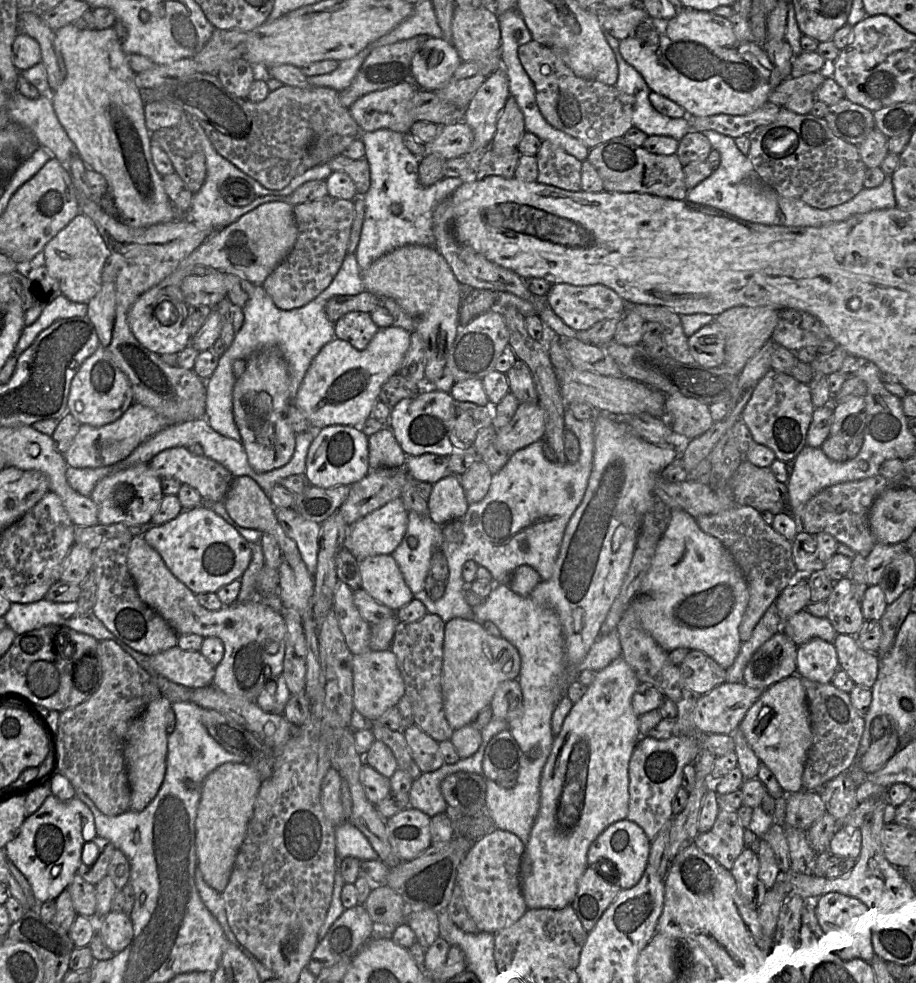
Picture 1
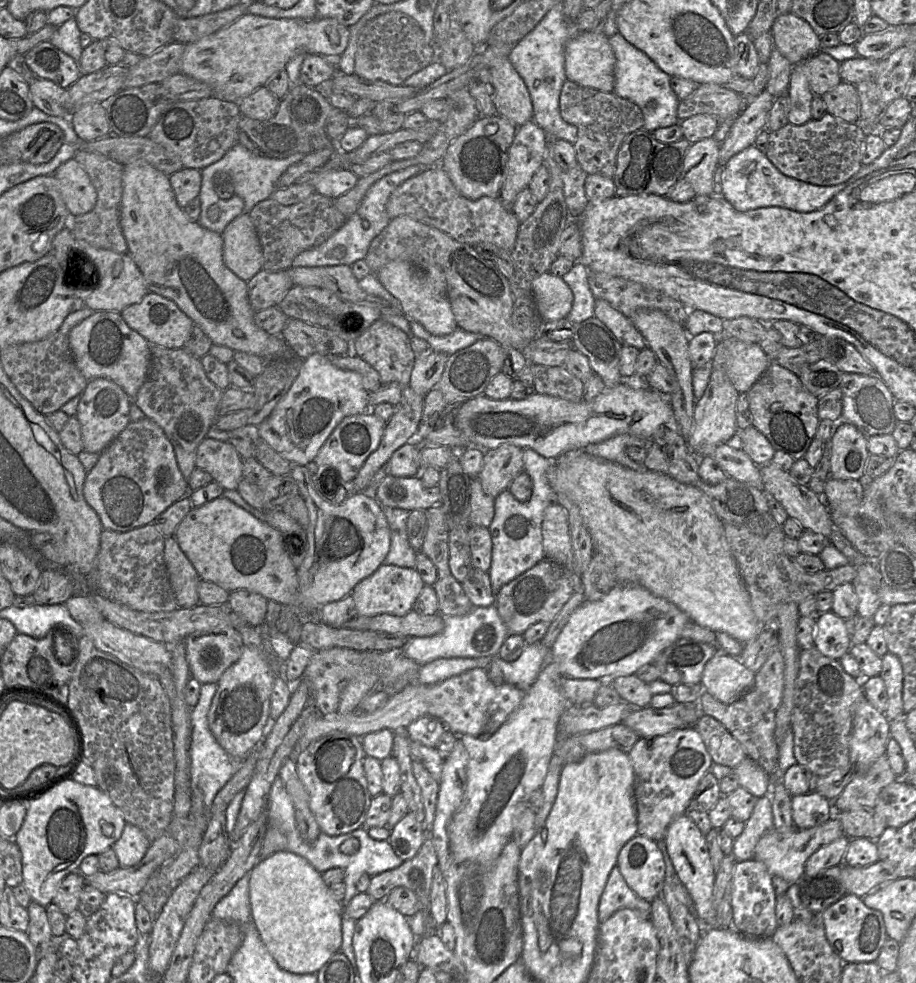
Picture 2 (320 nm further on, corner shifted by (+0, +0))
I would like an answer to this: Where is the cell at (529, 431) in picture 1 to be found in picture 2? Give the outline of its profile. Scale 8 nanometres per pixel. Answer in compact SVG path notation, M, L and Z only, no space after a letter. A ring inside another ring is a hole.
M500 445L485 451L478 478L482 488L492 498L508 490L512 480L523 471L523 449L514 445Z

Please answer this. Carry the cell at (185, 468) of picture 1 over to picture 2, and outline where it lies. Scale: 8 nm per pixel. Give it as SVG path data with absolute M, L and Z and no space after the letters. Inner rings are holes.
M206 437L196 450L196 467L209 473L213 481L225 490L237 490L238 484L243 478L242 461L243 459L236 448L228 441L220 441Z

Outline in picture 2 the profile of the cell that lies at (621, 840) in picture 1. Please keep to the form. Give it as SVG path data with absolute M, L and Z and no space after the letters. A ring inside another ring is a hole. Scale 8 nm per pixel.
M637 834L620 850L616 867L640 898L651 902L661 896L666 866L655 841Z

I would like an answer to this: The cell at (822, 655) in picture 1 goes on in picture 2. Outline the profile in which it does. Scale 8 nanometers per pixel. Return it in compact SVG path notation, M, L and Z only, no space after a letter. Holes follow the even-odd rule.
M832 611L816 615L814 647L824 656L839 660L849 651L851 636L844 621Z

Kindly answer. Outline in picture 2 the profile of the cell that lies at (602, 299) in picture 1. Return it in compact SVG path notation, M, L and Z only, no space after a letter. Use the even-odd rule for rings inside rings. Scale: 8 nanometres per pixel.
M596 299L594 316L610 329L622 345L635 347L639 351L647 347L645 339L631 319L613 308L606 300Z

